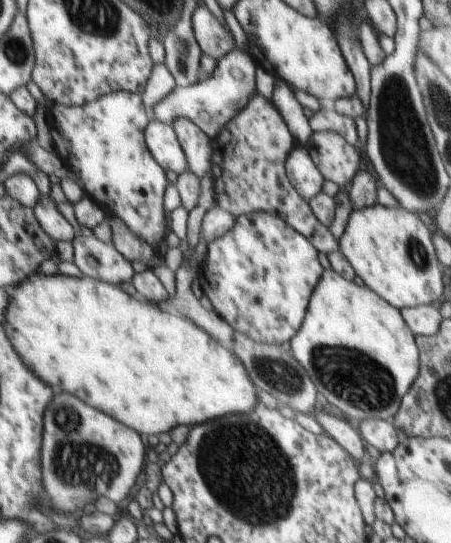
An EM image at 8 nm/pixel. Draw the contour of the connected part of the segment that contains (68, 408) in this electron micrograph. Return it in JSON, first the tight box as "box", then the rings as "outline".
{"box":[43,391,145,511],"outline":[[[58,391],[46,413],[43,461],[47,497],[59,511],[75,511],[101,498],[121,503],[143,469],[145,447],[134,428],[121,425],[79,397]]]}

